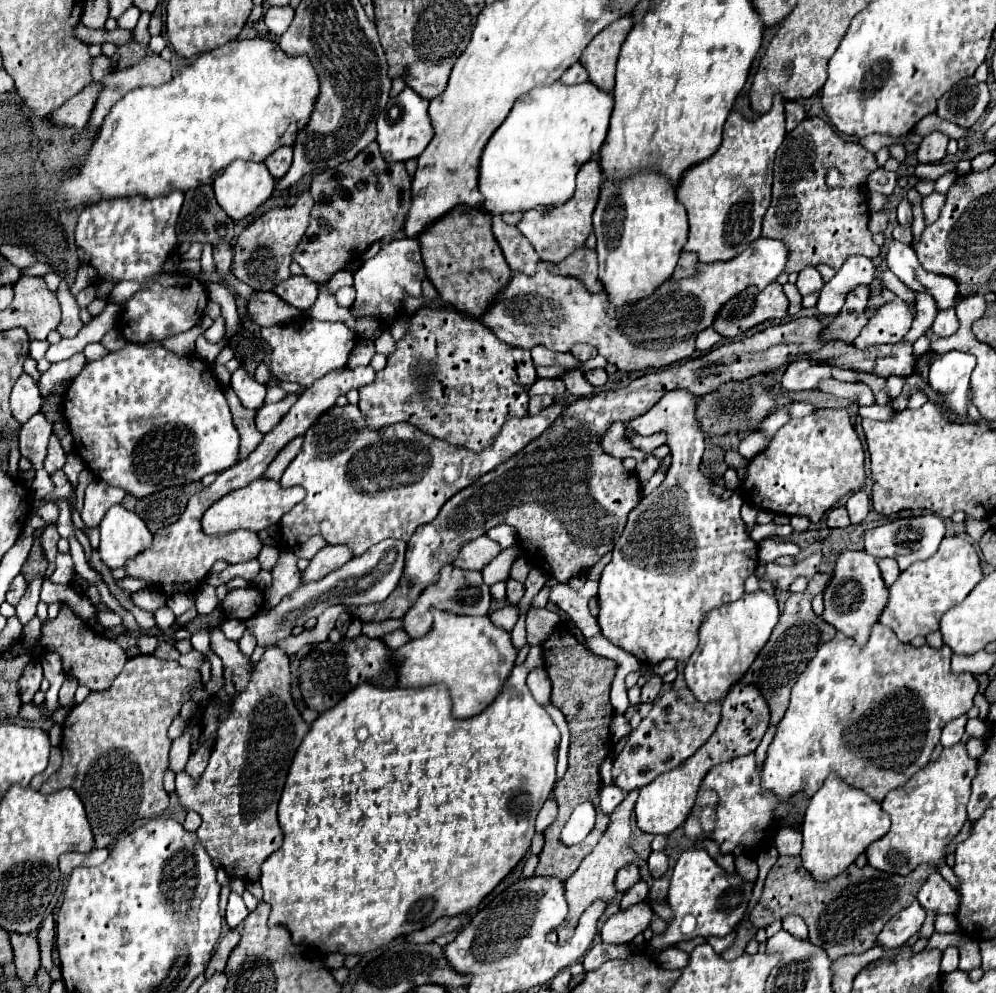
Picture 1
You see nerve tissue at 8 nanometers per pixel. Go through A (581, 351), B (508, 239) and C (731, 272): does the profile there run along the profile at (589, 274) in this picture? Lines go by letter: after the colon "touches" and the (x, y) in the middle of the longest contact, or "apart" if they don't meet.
A: apart
B: apart
C: touches (578, 278)

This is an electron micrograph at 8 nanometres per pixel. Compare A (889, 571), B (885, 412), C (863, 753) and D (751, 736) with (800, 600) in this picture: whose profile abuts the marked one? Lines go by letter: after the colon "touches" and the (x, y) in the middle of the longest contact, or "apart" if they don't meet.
A: apart
B: apart
C: touches (801, 673)
D: touches (768, 708)

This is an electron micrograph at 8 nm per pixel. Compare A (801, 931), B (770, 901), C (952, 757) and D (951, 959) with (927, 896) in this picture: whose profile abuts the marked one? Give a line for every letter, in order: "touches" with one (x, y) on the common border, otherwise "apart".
A: apart
B: touches (923, 882)
C: touches (945, 879)
D: apart

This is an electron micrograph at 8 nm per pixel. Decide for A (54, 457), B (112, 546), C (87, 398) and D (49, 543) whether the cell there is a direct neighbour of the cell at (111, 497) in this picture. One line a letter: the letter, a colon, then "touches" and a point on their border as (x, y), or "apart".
A: apart
B: touches (106, 511)
C: touches (112, 485)
D: apart

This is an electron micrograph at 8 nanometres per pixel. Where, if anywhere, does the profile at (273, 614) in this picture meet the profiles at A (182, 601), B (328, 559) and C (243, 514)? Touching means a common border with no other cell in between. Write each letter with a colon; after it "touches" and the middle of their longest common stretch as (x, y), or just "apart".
A: apart
B: touches (327, 574)
C: apart

